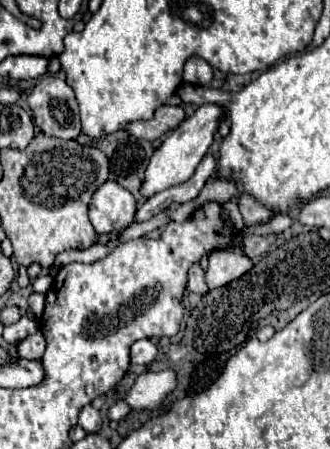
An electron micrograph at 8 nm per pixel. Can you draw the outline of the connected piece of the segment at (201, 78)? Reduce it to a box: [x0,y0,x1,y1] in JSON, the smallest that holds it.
[183,57,213,87]

